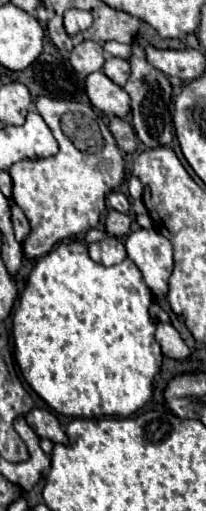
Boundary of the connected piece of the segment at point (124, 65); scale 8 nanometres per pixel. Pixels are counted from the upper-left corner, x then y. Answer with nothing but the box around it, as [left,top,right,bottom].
[104,57,130,87]

